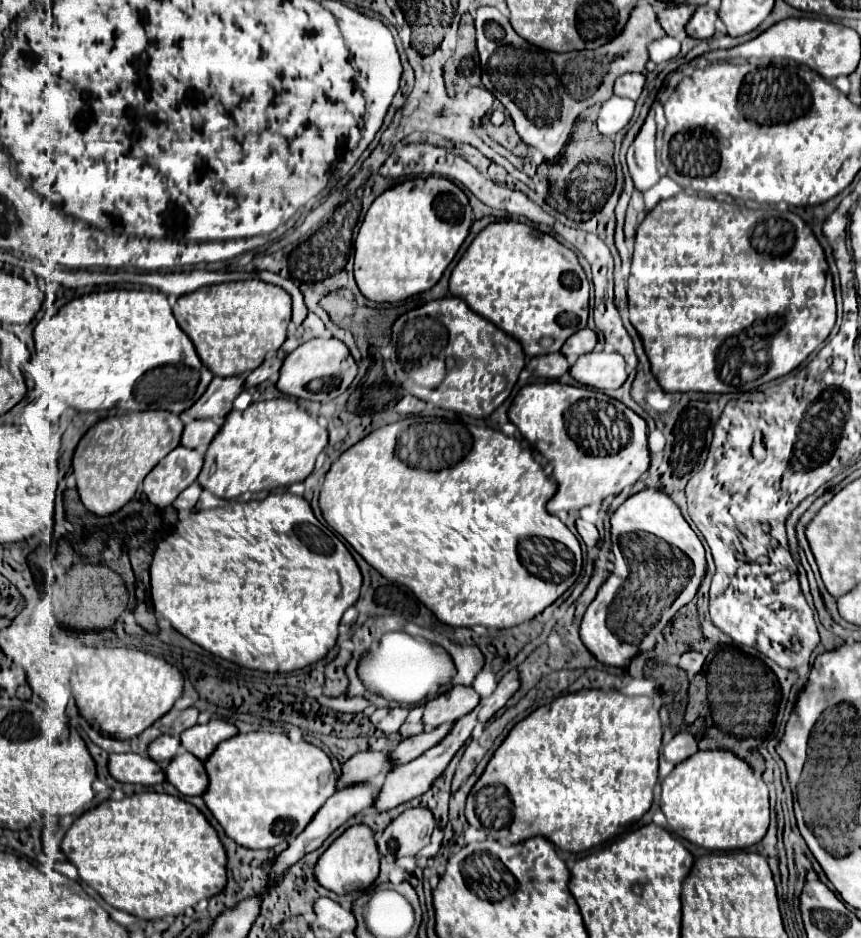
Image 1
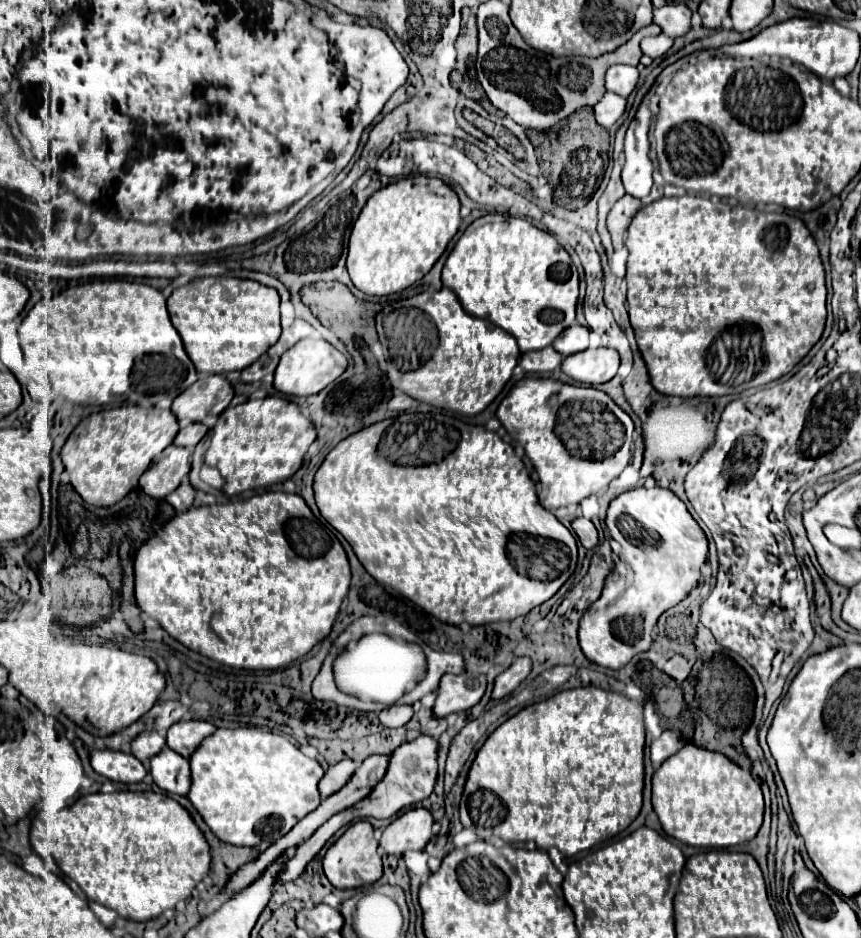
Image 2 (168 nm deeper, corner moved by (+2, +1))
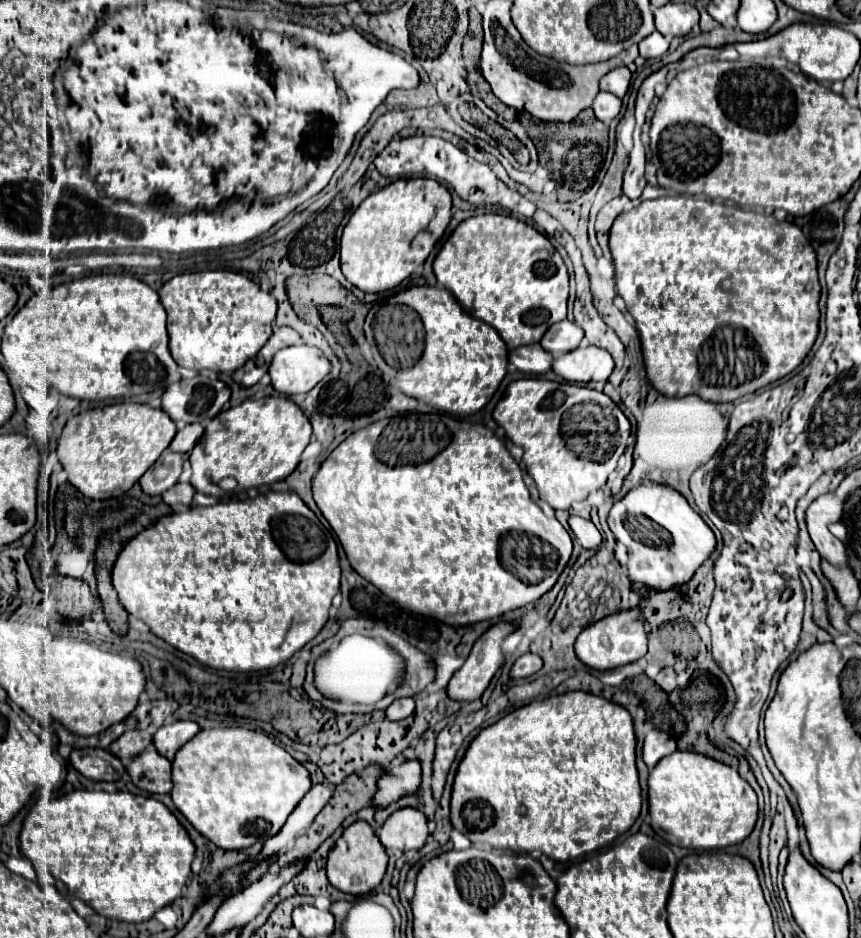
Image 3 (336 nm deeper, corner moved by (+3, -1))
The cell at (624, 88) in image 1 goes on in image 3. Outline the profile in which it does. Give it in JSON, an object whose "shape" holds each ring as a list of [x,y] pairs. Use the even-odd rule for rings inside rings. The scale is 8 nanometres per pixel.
{"shape":[[[620,66],[620,68],[614,68],[610,70],[608,74],[602,76],[600,80],[600,90],[606,90],[606,92],[612,92],[616,94],[618,98],[622,98],[626,92],[628,92],[628,86],[630,86],[630,70],[626,66]]]}

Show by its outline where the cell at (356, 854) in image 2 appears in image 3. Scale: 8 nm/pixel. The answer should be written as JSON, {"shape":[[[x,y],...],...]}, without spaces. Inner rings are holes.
{"shape":[[[358,820],[352,826],[348,826],[342,832],[342,836],[336,840],[334,848],[328,854],[326,872],[328,872],[328,880],[334,888],[338,888],[340,892],[346,892],[346,894],[362,896],[362,894],[372,892],[382,882],[386,864],[388,864],[388,856],[386,856],[384,846],[380,844],[378,836],[374,834],[374,830],[370,828],[368,822]]]}

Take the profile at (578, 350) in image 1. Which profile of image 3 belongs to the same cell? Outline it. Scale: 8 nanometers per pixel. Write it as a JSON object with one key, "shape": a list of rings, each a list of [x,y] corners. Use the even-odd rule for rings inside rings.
{"shape":[[[564,320],[564,322],[550,326],[550,330],[544,334],[540,344],[554,356],[560,356],[560,354],[566,354],[566,352],[578,348],[582,338],[584,338],[584,330],[578,328],[574,322]]]}

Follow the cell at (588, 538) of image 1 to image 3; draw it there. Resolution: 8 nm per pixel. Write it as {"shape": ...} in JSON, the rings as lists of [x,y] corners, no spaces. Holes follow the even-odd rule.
{"shape":[[[572,516],[572,518],[568,520],[568,524],[570,524],[574,536],[578,538],[578,542],[582,544],[582,548],[592,550],[592,548],[598,548],[598,546],[600,546],[602,536],[600,536],[600,532],[596,530],[596,526],[594,526],[590,520]]]}

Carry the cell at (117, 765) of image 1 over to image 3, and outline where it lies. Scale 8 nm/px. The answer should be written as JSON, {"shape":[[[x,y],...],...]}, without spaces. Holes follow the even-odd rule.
{"shape":[[[76,748],[70,754],[72,766],[90,780],[116,782],[126,774],[124,764],[110,754],[110,750],[102,748]]]}

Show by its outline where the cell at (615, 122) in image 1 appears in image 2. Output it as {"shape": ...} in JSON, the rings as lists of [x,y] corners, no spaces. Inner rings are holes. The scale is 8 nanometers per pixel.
{"shape":[[[605,92],[605,96],[595,104],[595,120],[603,128],[611,128],[625,112],[625,98]]]}

